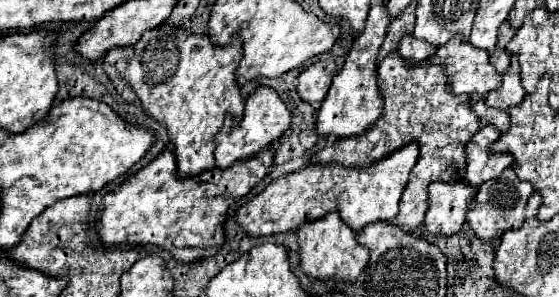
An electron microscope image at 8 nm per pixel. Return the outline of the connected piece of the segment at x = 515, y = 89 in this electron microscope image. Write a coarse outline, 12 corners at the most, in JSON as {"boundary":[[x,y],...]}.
{"boundary":[[517,57],[503,73],[503,85],[485,97],[485,105],[507,111],[521,105]]}

